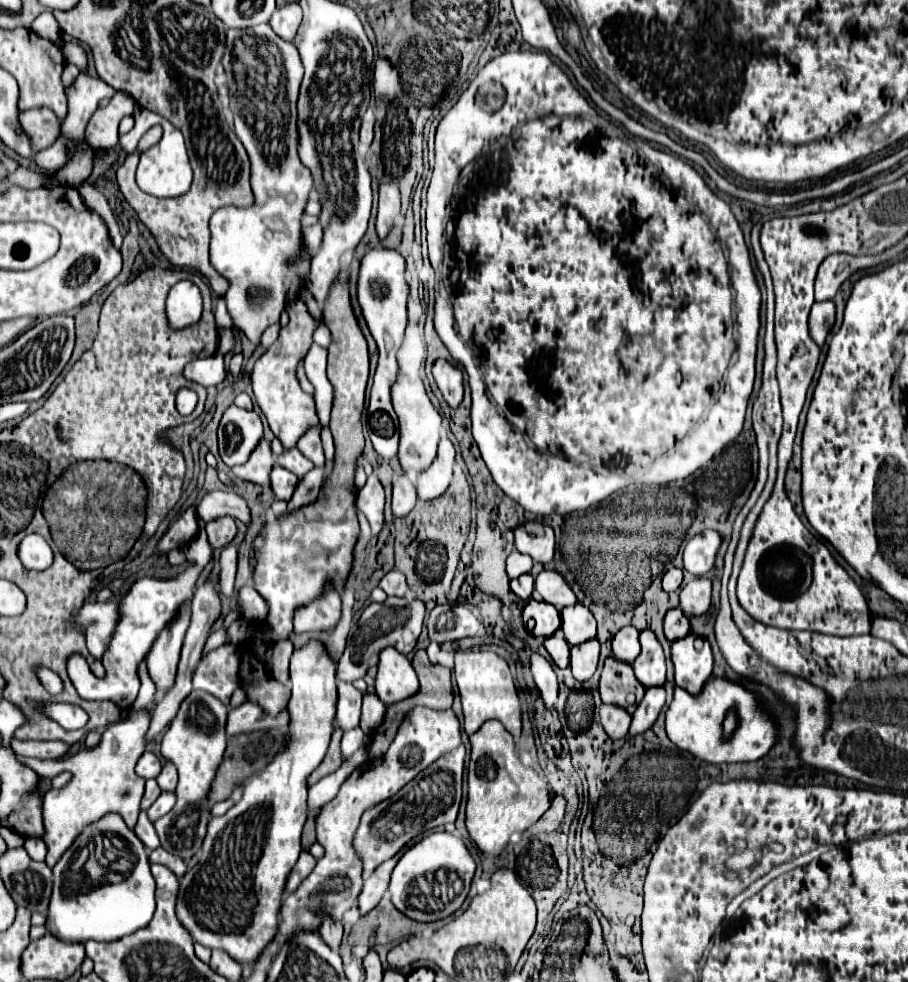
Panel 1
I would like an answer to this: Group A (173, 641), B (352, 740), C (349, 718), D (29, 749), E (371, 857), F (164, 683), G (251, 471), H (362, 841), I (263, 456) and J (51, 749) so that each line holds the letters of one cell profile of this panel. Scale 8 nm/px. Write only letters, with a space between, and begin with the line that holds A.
A F
B
C
D J
E H
G I

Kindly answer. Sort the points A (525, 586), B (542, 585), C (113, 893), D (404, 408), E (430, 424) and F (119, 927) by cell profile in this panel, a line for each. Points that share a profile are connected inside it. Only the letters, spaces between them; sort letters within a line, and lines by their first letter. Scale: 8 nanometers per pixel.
A
B
C F
D E

